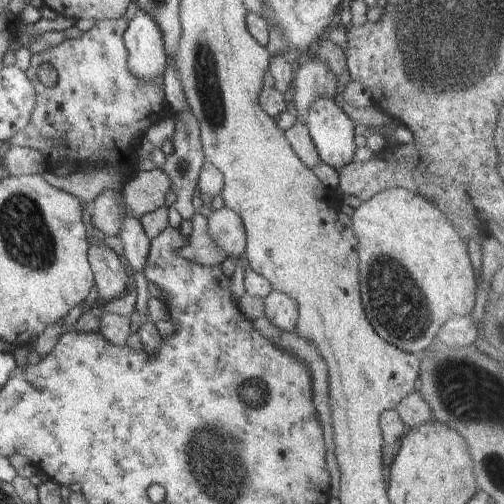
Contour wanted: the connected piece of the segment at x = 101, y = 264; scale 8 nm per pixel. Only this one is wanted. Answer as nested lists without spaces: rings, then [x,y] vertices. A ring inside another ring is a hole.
[[[90,245],[87,258],[99,293],[96,305],[102,307],[107,302],[124,296],[128,291],[129,279],[120,256],[108,246]]]

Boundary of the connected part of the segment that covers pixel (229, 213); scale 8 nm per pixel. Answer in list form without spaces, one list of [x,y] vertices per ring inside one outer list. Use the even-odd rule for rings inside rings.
[[[226,206],[221,210],[214,211],[207,218],[207,226],[210,237],[220,249],[228,256],[242,254],[246,249],[247,235],[242,218]]]

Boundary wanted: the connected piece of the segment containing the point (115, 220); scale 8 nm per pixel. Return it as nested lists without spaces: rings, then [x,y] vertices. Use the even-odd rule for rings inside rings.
[[[106,190],[90,204],[93,228],[104,237],[121,234],[121,223],[125,216],[120,201],[124,201],[120,192]]]

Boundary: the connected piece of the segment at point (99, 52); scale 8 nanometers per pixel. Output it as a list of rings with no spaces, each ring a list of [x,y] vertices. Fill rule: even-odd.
[[[124,16],[119,17],[118,19],[97,19],[96,22],[94,22],[93,28],[90,31],[82,34],[81,38],[76,40],[66,39],[61,44],[58,44],[58,46],[50,46],[49,48],[46,48],[44,52],[40,52],[31,56],[29,60],[29,68],[25,71],[25,74],[30,80],[30,83],[32,84],[32,87],[35,91],[34,111],[31,115],[29,124],[26,127],[23,127],[22,130],[20,130],[14,137],[11,137],[8,141],[6,141],[8,145],[11,147],[27,147],[37,151],[46,160],[48,167],[53,165],[55,166],[58,160],[67,160],[68,162],[81,167],[101,165],[112,169],[119,169],[122,172],[121,176],[124,182],[124,186],[133,178],[134,174],[138,172],[138,170],[135,169],[135,167],[138,166],[136,164],[138,156],[135,152],[135,139],[142,139],[145,136],[146,130],[148,130],[148,128],[151,128],[154,124],[157,124],[164,118],[173,115],[174,112],[166,100],[163,76],[162,81],[160,77],[147,81],[137,78],[136,76],[133,76],[132,73],[130,73],[130,70],[127,66],[129,53],[123,40],[124,32],[127,30],[126,21],[127,18]],[[43,62],[49,62],[58,73],[58,82],[56,82],[56,86],[54,86],[54,88],[46,88],[46,86],[40,82],[37,76],[37,70],[40,64]]]

